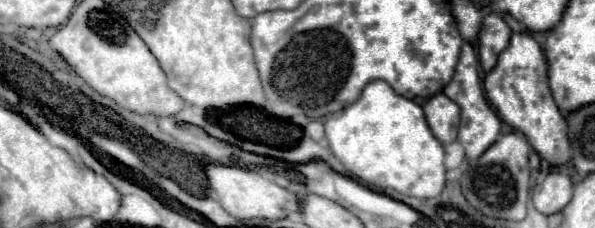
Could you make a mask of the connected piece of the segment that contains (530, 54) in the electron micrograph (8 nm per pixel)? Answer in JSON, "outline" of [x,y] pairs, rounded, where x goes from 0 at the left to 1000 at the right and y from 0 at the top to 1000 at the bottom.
{"outline":[[[884,140],[861,149],[857,202],[840,237],[837,281],[813,342],[813,386],[820,439],[834,465],[840,518],[861,561],[874,570],[908,693],[921,702],[928,728],[958,702],[958,632],[951,596],[951,526],[928,439],[921,377],[921,289],[908,193]]]}

